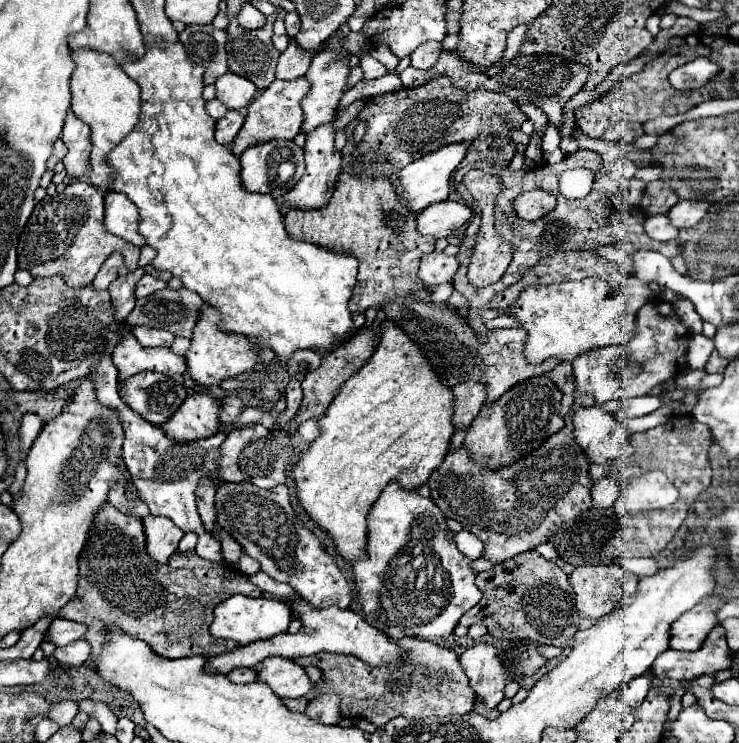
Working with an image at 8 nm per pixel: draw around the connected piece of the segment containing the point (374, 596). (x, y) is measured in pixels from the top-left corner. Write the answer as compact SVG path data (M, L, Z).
M390 483L382 491L368 515L366 559L354 563L356 599L370 625L376 625L376 629L384 631L392 639L410 635L430 641L436 637L448 637L454 631L462 613L480 601L480 589L476 589L476 571L470 565L472 559L458 553L452 535L454 533L448 529L444 513L430 497L404 489L400 483Z

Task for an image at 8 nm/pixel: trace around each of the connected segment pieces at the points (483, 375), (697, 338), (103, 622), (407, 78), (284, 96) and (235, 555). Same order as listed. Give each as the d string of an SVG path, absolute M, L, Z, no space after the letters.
M342 171L326 207L288 207L284 213L284 225L294 239L312 241L334 251L348 251L358 257L358 283L350 299L350 311L360 313L368 307L380 309L386 305L388 319L400 321L404 331L420 343L432 365L436 365L438 375L444 377L444 383L450 387L464 379L482 381L488 389L486 403L492 403L512 385L528 377L544 375L560 363L556 359L548 359L540 365L528 365L528 361L524 361L524 341L528 337L524 329L496 329L488 341L480 345L470 325L456 317L452 309L444 309L444 317L432 317L434 309L430 303L410 299L410 291L424 287L418 279L418 265L426 253L434 251L436 239L418 233L416 215L400 203L398 191L386 175L358 179L356 175Z
M694 335L690 341L690 349L688 349L688 363L690 363L688 367L690 369L702 369L712 351L714 351L712 339L708 339L704 335Z
M110 503L98 511L90 529L90 537L80 555L78 579L76 597L60 609L58 617L86 623L90 627L86 639L92 645L92 657L84 665L92 671L96 671L94 659L102 651L110 633L108 627L118 627L122 633L146 641L156 655L166 659L226 653L238 647L238 643L210 635L208 629L214 617L214 607L234 593L262 597L262 589L250 583L246 575L230 565L202 559L196 553L174 553L166 565L154 563L144 551L142 521L118 513Z
M442 51L434 69L422 71L409 66L399 74L402 84L406 88L416 88L424 85L429 80L440 77L448 73L450 79L454 81L456 87L466 89L466 91L474 91L474 89L488 89L488 91L496 91L496 93L504 93L508 95L512 101L520 103L520 101L528 101L534 103L536 107L540 107L550 119L553 119L554 125L560 130L562 124L562 107L564 103L574 97L586 83L588 79L588 65L576 65L576 61L568 61L566 57L556 57L552 53L548 55L518 55L512 61L500 61L494 67L486 69L486 71L478 71L472 73L468 69L468 61L460 59L458 53L454 51Z
M298 77L292 81L280 81L280 79L272 81L272 85L248 105L246 121L234 139L232 153L240 155L244 149L272 139L294 139L300 133L300 127L304 121L300 101L306 97L308 91L310 91L310 81L306 77Z
M220 527L214 529L214 533L220 533L222 537L222 557L226 563L236 565L240 559L240 545L236 545L236 541L232 537L228 537L228 533L224 533Z

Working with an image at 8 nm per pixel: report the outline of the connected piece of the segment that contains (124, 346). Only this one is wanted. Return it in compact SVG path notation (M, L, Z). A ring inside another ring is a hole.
M132 333L128 335L130 337L124 337L112 353L112 363L118 367L118 383L124 383L124 379L142 371L158 371L166 375L182 375L186 371L184 357L178 357L164 347L144 349Z

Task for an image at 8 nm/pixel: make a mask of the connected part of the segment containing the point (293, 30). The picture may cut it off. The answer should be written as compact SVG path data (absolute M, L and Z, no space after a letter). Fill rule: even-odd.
M292 11L292 13L288 13L284 17L284 27L286 27L286 35L288 37L294 37L300 31L300 17L298 17L296 11Z

